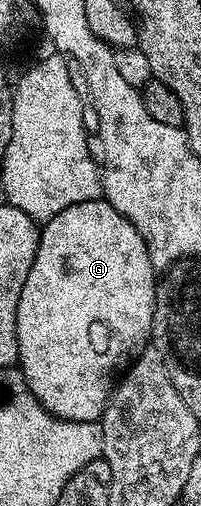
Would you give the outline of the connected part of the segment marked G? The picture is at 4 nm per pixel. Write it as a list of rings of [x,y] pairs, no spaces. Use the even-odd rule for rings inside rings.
[[[103,199],[74,203],[53,217],[43,222],[38,243],[38,255],[34,255],[34,267],[30,267],[30,275],[26,275],[26,283],[22,287],[22,299],[18,299],[18,351],[20,359],[18,368],[24,374],[24,382],[38,399],[38,403],[47,413],[61,417],[63,421],[99,421],[108,406],[114,386],[118,381],[116,369],[123,370],[143,349],[149,348],[152,340],[152,320],[154,319],[154,303],[156,302],[156,286],[158,271],[152,266],[150,255],[146,251],[146,243],[142,235],[128,222],[121,213],[114,211],[110,202]]]

